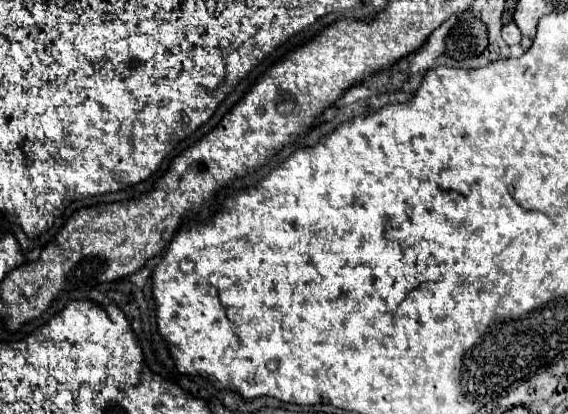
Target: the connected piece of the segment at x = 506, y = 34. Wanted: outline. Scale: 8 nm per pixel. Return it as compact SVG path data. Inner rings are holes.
M508 23L502 27L502 37L508 45L514 45L514 43L520 43L522 35L520 35L520 29L514 25L514 23Z

